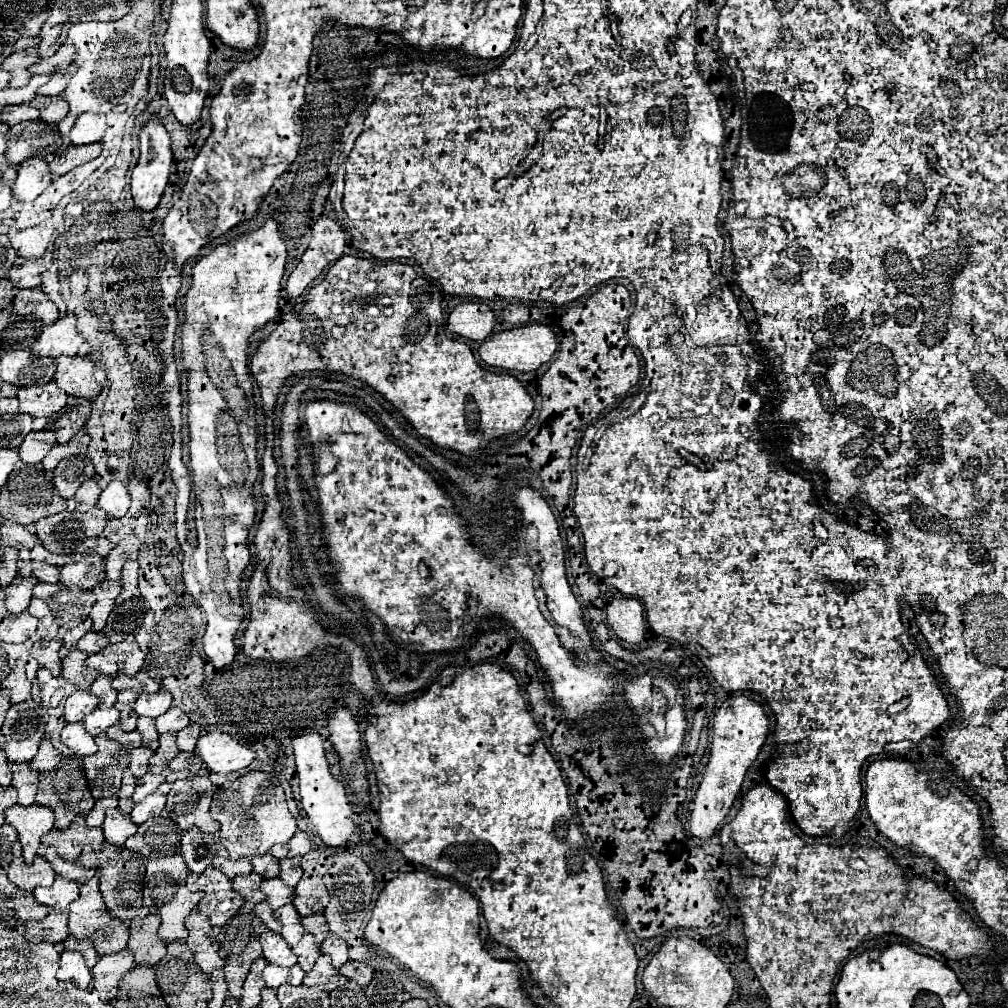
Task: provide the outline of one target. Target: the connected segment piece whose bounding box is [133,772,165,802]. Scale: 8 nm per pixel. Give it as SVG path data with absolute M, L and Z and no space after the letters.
M147 772L143 778L137 780L137 788L135 788L135 794L133 794L133 802L141 802L147 794L155 792L163 782L165 782L163 776L157 776L153 772Z

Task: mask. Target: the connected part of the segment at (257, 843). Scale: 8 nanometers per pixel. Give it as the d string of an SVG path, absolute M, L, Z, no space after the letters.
M247 772L233 782L221 784L213 794L211 818L221 824L219 836L233 860L267 854L271 846L287 842L297 828L279 780L267 772Z

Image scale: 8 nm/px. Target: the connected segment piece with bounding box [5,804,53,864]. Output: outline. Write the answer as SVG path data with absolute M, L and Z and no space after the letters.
M11 806L5 810L5 820L19 832L19 842L23 846L23 860L31 864L37 856L41 838L53 828L53 812L47 806Z

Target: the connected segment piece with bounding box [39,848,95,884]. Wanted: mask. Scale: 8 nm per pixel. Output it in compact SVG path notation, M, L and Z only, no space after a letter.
M41 848L39 854L51 862L51 866L53 866L53 870L55 870L57 876L71 878L71 880L75 880L79 884L83 884L85 880L91 880L95 876L93 868L83 868L77 862L65 862L53 848Z

